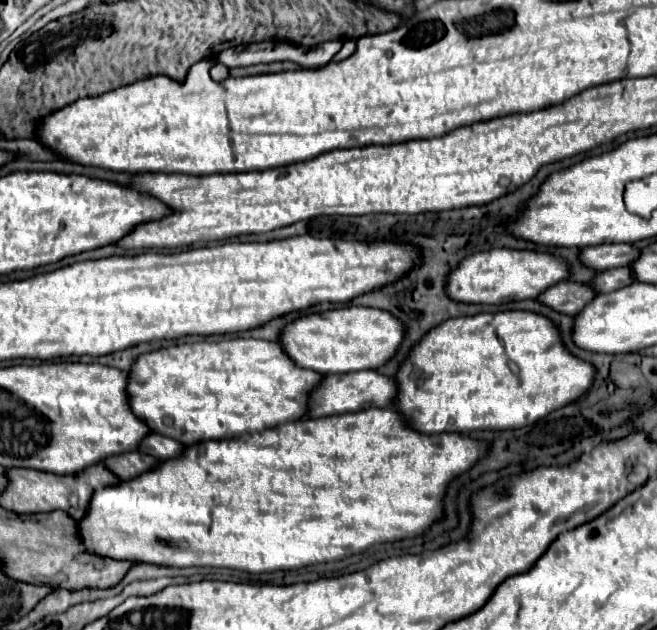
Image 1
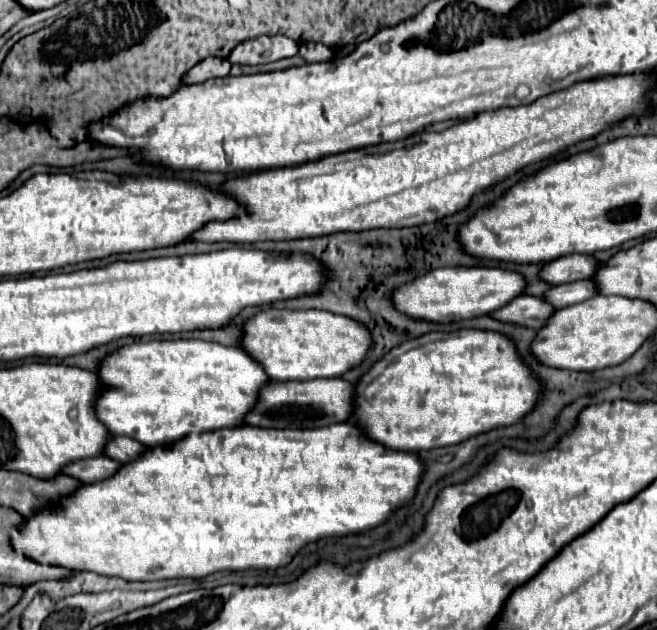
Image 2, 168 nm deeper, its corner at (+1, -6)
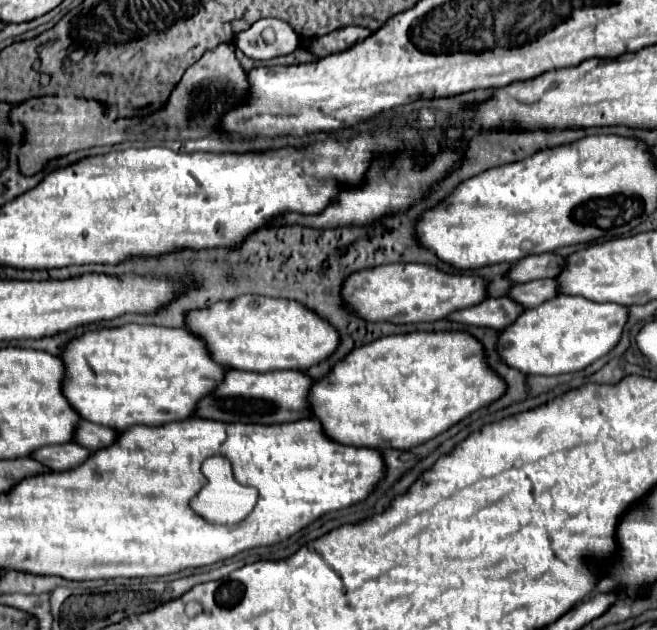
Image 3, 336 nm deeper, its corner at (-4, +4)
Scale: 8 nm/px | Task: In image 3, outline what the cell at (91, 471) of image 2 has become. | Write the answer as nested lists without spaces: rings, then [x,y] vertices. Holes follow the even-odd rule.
[[[77,442],[71,444],[59,444],[59,446],[47,446],[41,448],[39,452],[35,452],[35,460],[39,460],[41,464],[47,464],[53,470],[71,470],[81,466],[87,458],[91,456],[91,450],[83,448]]]

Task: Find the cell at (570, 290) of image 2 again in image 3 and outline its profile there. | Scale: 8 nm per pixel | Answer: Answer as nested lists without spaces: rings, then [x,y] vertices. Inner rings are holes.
[[[553,278],[517,284],[509,292],[509,298],[523,304],[525,308],[535,308],[535,306],[539,306],[539,304],[543,304],[555,296],[559,296],[559,282]]]

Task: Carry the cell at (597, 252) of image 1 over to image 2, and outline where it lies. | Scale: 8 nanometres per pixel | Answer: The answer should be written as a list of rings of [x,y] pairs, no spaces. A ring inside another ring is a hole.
[[[570,254],[566,258],[556,258],[554,262],[548,262],[540,270],[540,280],[544,280],[550,286],[576,282],[592,278],[596,272],[596,260],[592,256],[584,254]]]

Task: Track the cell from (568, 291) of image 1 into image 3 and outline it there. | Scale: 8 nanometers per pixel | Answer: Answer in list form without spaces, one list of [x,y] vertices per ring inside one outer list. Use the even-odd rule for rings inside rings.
[[[501,296],[501,298],[487,298],[483,300],[483,304],[477,304],[475,308],[455,312],[449,316],[449,320],[503,330],[511,326],[523,314],[523,310],[525,308],[521,304],[515,304],[515,300],[511,300],[509,296]]]

